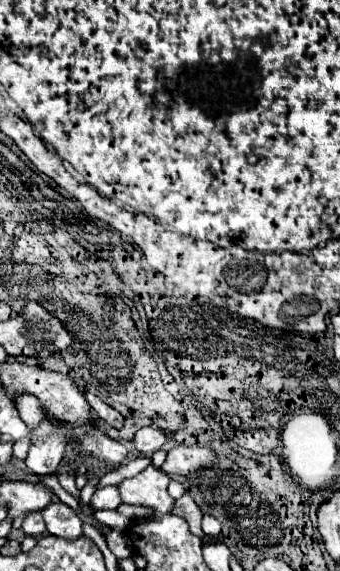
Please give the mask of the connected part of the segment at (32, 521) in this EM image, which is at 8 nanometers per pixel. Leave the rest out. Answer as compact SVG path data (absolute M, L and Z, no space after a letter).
M31 512L23 518L23 532L29 536L41 536L45 534L45 522L39 512Z

